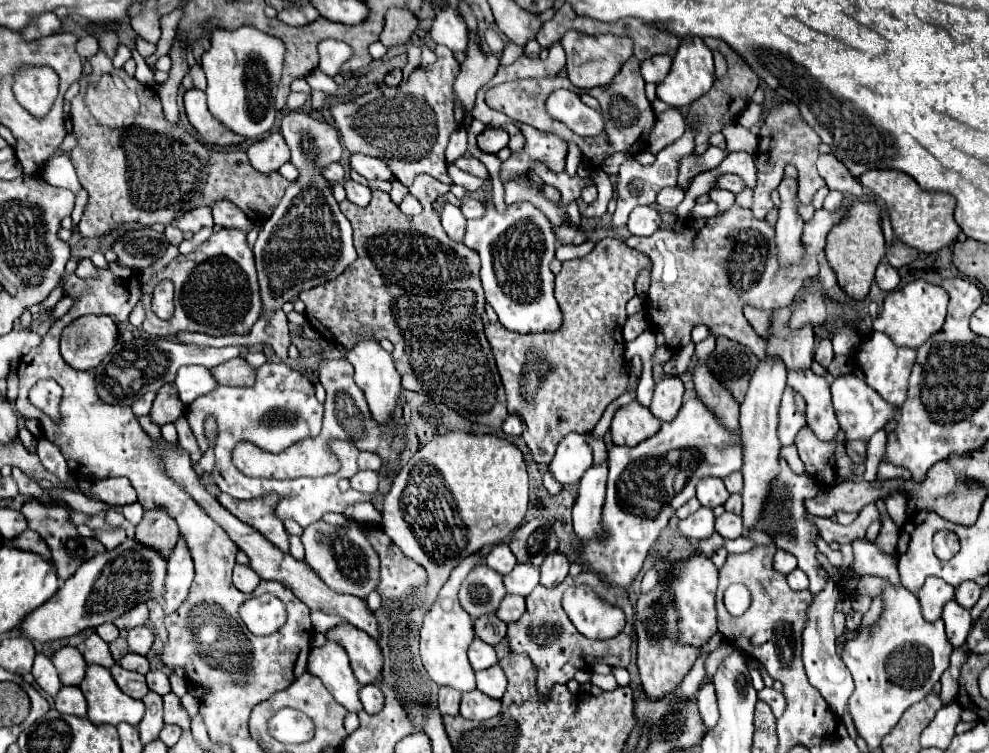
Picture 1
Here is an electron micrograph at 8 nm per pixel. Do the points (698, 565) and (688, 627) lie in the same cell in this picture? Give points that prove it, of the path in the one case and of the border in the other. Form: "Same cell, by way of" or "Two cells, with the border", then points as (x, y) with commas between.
Same cell, by way of (684, 608)

